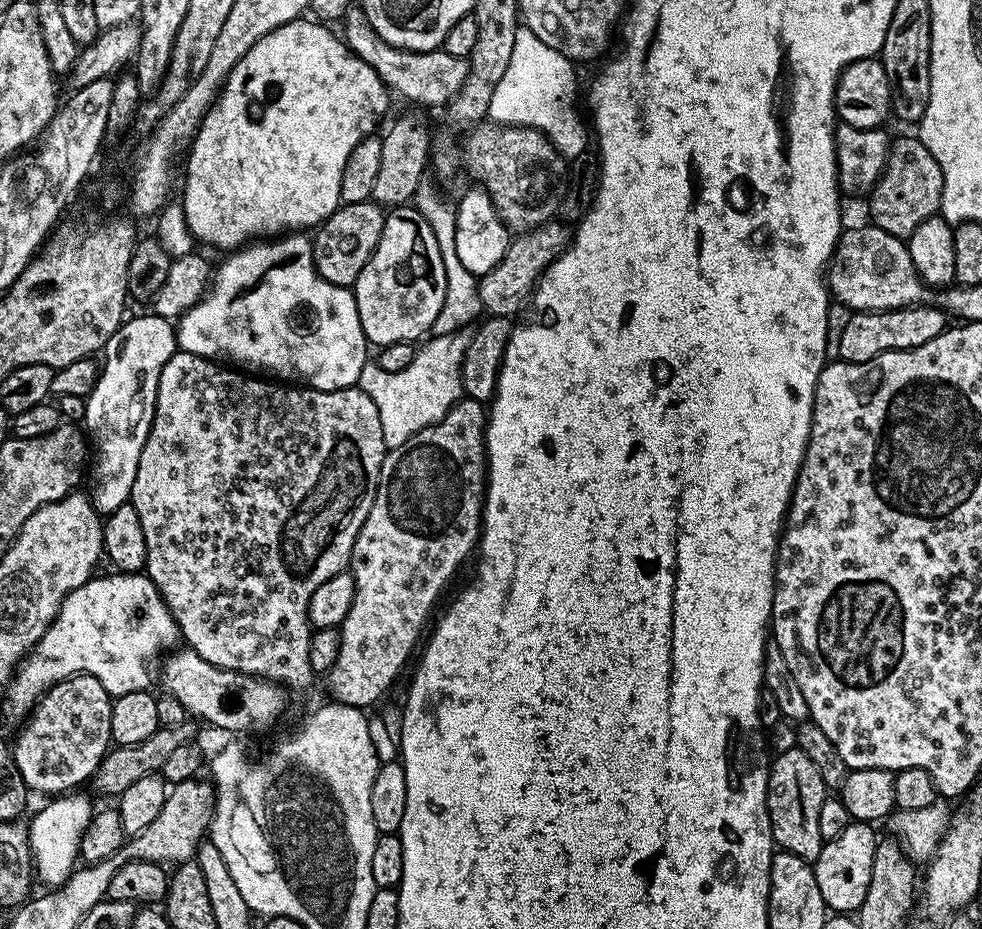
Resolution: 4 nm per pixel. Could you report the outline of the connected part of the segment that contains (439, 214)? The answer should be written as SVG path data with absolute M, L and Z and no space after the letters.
M425 182L418 186L414 207L420 211L422 218L426 218L426 222L430 222L430 230L434 230L434 238L438 238L438 250L442 250L442 266L446 266L446 298L442 302L442 310L438 310L438 318L434 318L431 331L432 336L445 336L463 332L469 326L475 325L481 319L484 307L478 294L477 276L470 274L470 270L466 270L466 266L462 266L462 261L458 259L458 249L456 239L454 239L457 209L454 207L453 201L451 204L435 188L437 185L431 183Z

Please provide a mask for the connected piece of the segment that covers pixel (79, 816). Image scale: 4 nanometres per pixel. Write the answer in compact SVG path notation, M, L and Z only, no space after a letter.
M60 794L52 800L28 824L28 841L32 847L34 876L44 886L59 886L68 881L68 875L77 867L80 855L80 839L94 811L92 800L80 794Z

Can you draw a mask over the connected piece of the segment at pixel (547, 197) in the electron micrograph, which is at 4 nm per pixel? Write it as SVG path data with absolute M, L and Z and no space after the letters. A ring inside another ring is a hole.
M481 122L463 137L462 164L473 176L475 183L490 194L504 225L513 233L529 232L557 219L560 199L564 196L564 166L566 160L559 155L555 145L541 131L533 128L508 127L502 124Z

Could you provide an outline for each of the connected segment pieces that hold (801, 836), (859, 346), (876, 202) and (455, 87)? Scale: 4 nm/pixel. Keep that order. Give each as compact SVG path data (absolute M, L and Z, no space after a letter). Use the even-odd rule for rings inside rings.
M789 746L780 757L771 761L768 770L768 821L777 849L798 854L798 858L815 862L824 845L818 826L822 802L826 798L826 785L818 766L802 754L802 750Z
M935 306L895 308L889 312L857 312L850 322L846 322L846 330L842 330L842 338L838 338L835 355L846 364L865 364L883 352L901 352L922 346L938 338L938 334L942 334L949 324L949 317Z
M915 135L900 136L897 140L895 137L888 145L884 172L866 200L868 212L872 215L871 223L891 236L912 236L926 218L939 213L943 185L942 170L924 143Z
M353 6L345 14L342 27L342 39L349 50L358 58L362 58L362 62L366 62L366 66L370 66L370 70L374 70L374 74L378 74L378 78L382 78L385 86L395 95L397 92L416 104L429 104L430 107L436 108L439 104L440 107L447 105L448 101L454 98L454 94L462 90L462 82L466 82L468 61L465 57L446 54L442 50L411 52L405 48L396 48L393 44L386 43L378 34L378 30L370 26L363 7Z

